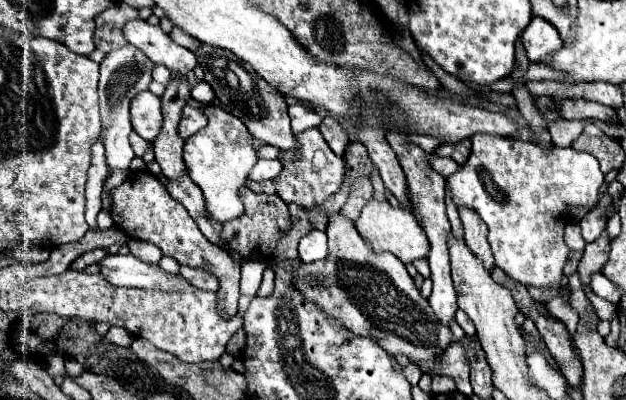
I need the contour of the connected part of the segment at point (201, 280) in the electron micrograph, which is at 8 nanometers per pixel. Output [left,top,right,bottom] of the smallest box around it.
[180,266,218,292]

